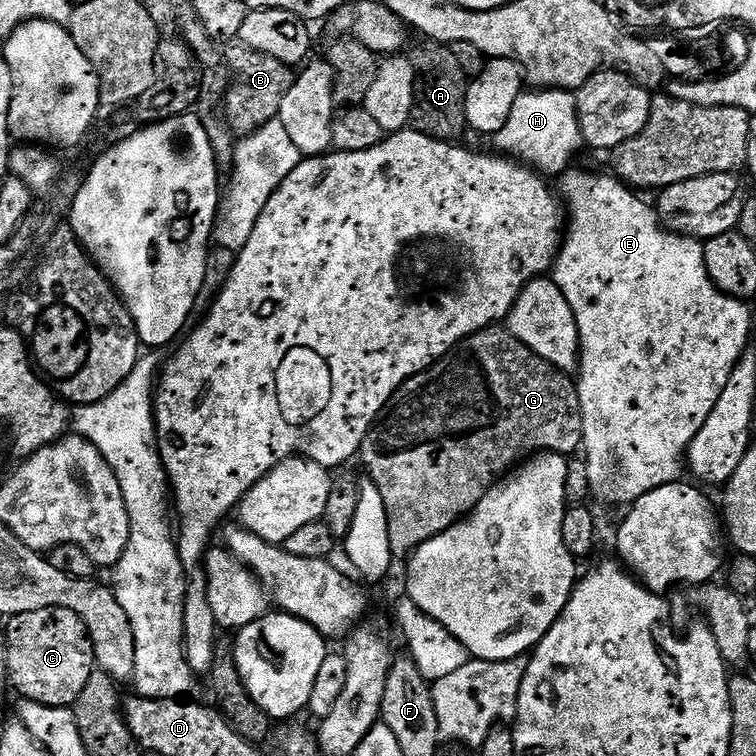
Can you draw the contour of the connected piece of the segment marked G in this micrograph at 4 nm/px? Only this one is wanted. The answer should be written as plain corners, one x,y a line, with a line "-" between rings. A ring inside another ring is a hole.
500,326
484,328
475,332
466,340
460,341
448,355
444,356
436,364
431,364
424,372
412,376
389,399
385,408
376,417
376,423
368,429
368,436
362,442
358,456
364,459
364,468
367,479
372,480
382,494
385,503
386,519
389,522
390,550
393,557
411,557
422,542
442,534
450,526
454,526
459,520
464,519
469,512
476,509
476,504
489,492
493,483
505,475
517,462
531,457
539,452
558,452
572,454
584,443
584,415
580,409
580,393
573,377
569,373
560,371
546,358
534,354
521,340
514,338
511,332

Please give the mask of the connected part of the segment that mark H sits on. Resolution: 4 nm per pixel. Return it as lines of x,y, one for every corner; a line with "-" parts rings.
525,90
520,93
506,126
494,133
495,151
515,158
536,169
541,174
569,171
572,159
585,147
582,130
578,126
576,93
572,90

